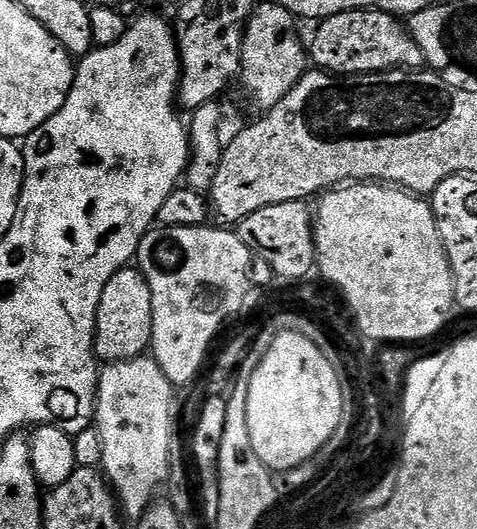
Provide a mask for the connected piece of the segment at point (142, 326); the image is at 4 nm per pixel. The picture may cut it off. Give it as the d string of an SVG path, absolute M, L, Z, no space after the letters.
M136 268L118 271L106 284L96 317L96 356L105 363L141 357L152 345L152 289Z

